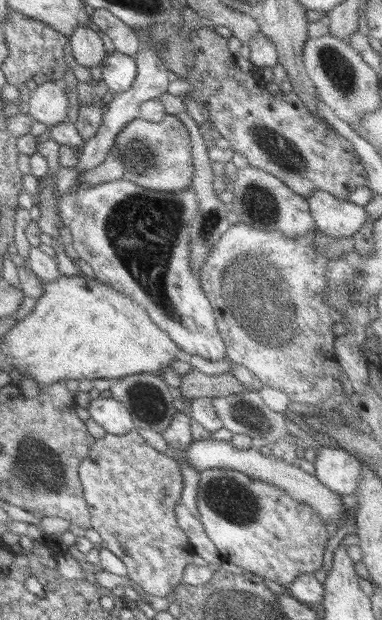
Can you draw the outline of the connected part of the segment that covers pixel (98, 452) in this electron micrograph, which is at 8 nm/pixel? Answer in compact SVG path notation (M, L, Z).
M134 428L122 436L107 434L96 439L90 454L81 461L78 472L90 513L91 527L98 531L106 549L126 565L128 579L152 596L166 598L178 585L190 563L198 562L194 547L177 523L174 514L183 491L182 467L175 458L155 450L144 442Z

